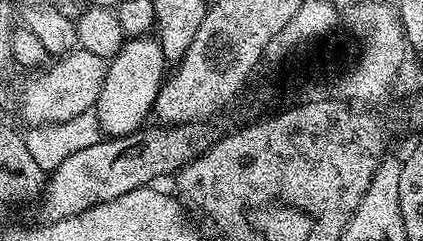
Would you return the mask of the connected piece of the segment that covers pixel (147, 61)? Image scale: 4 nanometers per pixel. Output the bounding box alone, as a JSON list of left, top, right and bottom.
[96,37,166,136]

